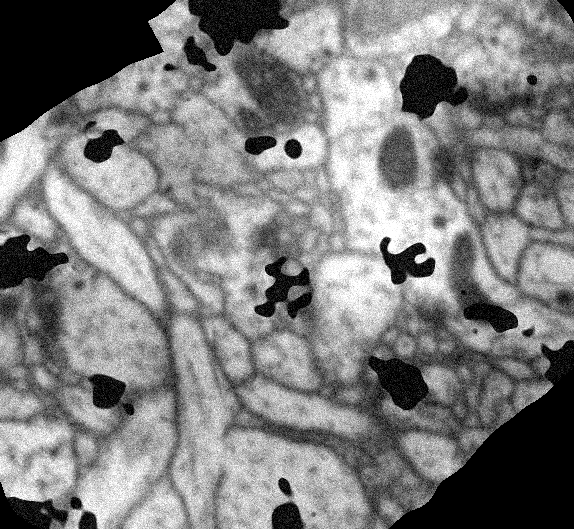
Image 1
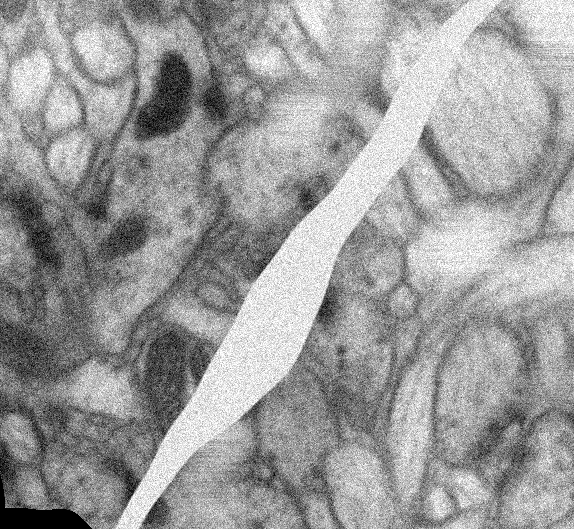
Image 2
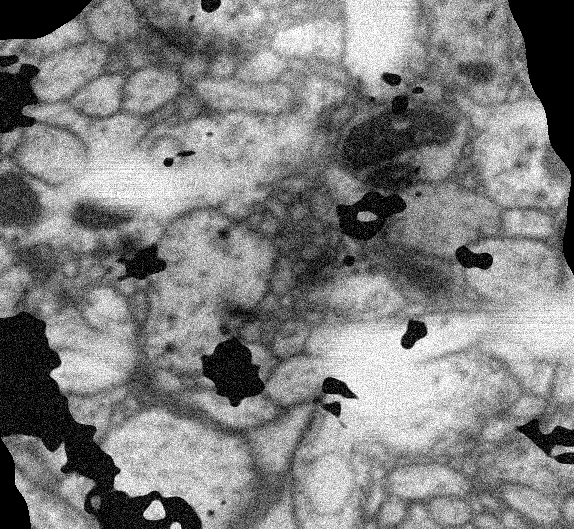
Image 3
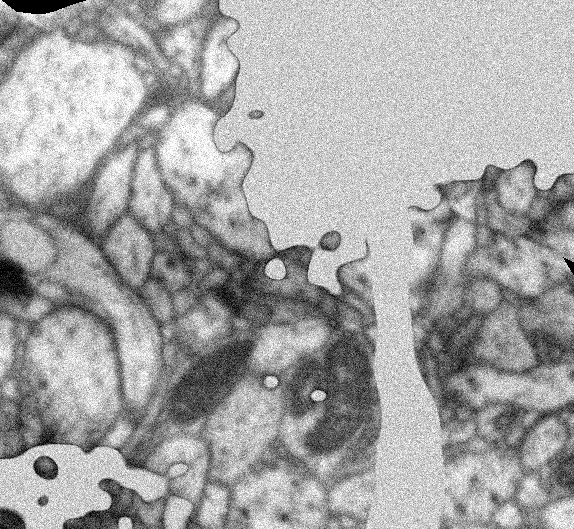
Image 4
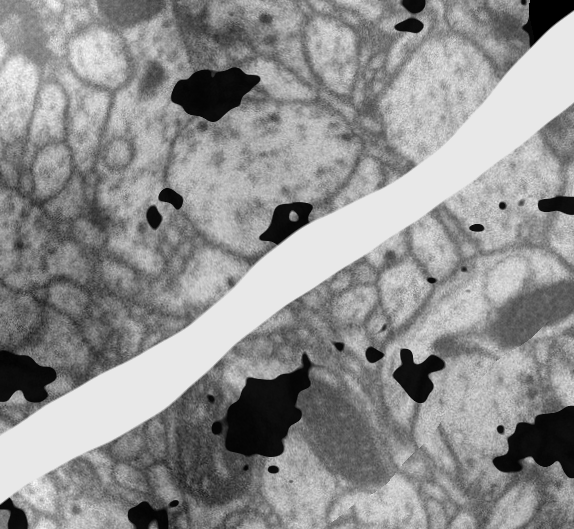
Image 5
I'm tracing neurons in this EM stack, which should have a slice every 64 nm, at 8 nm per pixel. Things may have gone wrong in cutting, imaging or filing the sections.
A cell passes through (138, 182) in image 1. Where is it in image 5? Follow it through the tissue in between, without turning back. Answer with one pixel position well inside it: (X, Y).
(393, 526)

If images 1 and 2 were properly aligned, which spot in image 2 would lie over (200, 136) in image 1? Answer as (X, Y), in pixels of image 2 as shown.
(289, 419)

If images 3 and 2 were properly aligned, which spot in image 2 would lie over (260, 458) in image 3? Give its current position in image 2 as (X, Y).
(497, 212)

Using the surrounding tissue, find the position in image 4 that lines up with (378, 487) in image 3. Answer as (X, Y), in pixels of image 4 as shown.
(8, 294)

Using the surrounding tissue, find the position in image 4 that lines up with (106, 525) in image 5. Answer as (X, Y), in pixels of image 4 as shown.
(478, 481)

